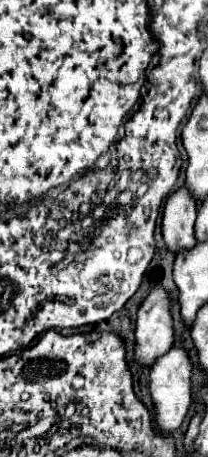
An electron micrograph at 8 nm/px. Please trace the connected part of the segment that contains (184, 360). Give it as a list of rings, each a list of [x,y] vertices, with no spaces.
[[[172,348],[168,354],[164,354],[164,358],[158,358],[158,362],[150,370],[150,396],[154,402],[154,420],[164,434],[172,434],[174,430],[178,430],[188,414],[192,402],[190,376],[192,362],[182,348]]]

